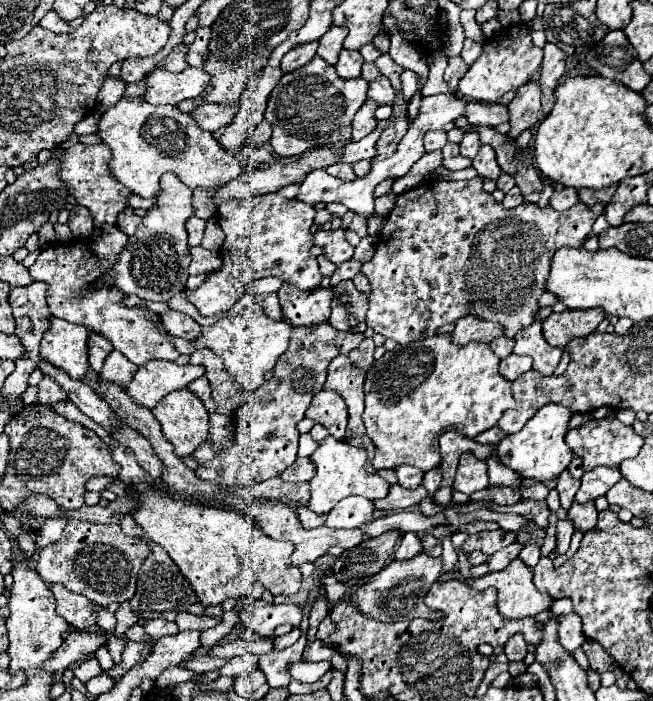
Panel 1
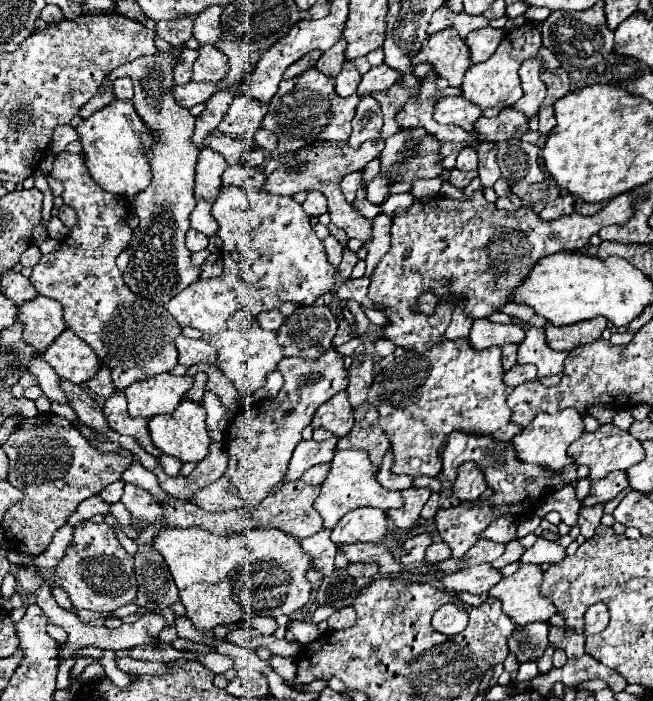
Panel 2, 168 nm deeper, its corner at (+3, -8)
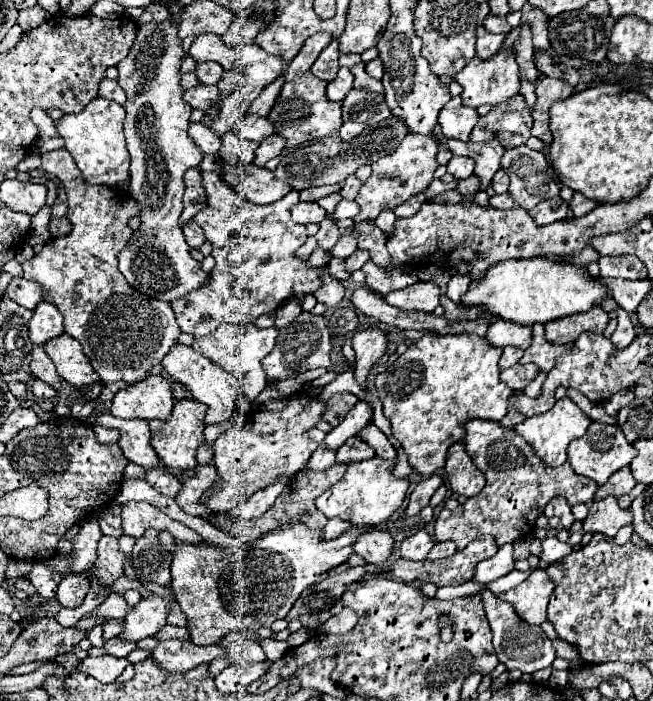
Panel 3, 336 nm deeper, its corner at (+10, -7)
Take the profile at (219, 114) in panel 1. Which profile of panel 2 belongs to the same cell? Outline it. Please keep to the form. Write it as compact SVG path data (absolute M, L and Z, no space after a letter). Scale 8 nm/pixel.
M237 95L217 131L231 137L253 139L265 115L267 115L267 105L263 105L259 99L253 99L249 95Z

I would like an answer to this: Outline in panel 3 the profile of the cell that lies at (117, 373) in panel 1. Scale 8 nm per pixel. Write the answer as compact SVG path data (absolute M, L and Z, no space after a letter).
M102 410L96 418L98 426L104 428L114 428L120 432L120 448L124 452L124 456L134 462L140 464L142 468L156 468L160 464L152 444L150 444L150 430L148 430L148 422L146 420L122 420L122 418L114 418L110 414L110 410Z

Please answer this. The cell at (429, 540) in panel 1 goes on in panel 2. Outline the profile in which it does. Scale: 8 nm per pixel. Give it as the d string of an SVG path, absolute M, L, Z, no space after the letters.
M443 541L433 543L433 545L427 549L427 561L429 561L429 563L443 561L443 559L449 559L449 557L451 557L451 549L449 549L447 543L443 543Z

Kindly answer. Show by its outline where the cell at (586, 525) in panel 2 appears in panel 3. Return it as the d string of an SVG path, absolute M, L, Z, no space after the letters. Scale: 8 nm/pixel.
M614 496L598 500L590 506L588 516L582 520L582 532L602 532L604 536L614 536L622 526L632 522L632 510L618 506Z

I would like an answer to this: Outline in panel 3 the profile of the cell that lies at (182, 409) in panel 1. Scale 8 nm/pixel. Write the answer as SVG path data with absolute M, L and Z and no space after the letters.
M176 400L172 416L168 420L150 420L152 448L156 450L164 466L182 468L182 470L190 470L196 466L196 450L204 442L202 434L204 414L206 414L206 404L198 400Z

